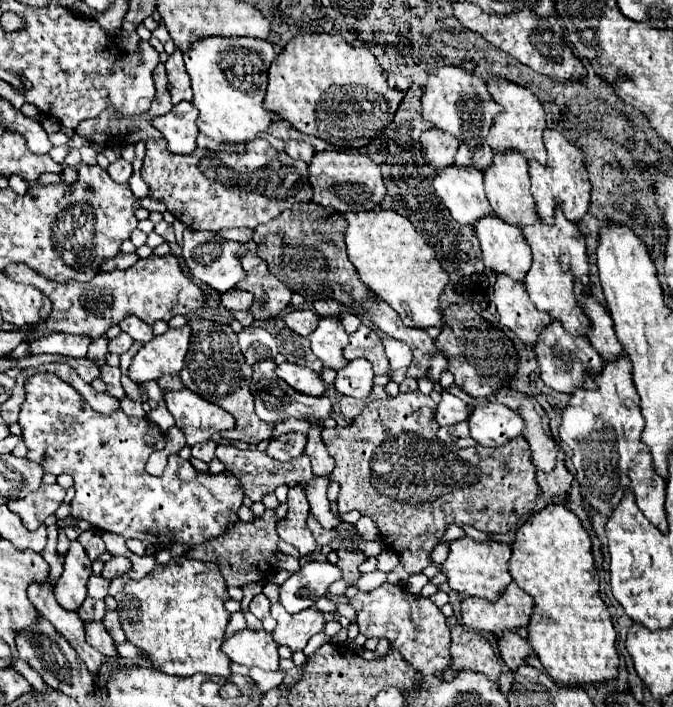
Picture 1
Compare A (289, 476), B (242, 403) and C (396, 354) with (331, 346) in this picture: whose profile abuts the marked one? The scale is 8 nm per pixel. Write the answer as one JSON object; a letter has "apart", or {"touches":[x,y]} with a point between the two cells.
{"A":"apart","B":"apart","C":"apart"}

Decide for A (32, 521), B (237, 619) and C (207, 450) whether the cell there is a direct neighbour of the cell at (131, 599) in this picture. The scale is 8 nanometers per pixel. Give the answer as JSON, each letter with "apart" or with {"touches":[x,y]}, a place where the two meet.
{"A":"apart","B":{"touches":[226,625]},"C":"apart"}

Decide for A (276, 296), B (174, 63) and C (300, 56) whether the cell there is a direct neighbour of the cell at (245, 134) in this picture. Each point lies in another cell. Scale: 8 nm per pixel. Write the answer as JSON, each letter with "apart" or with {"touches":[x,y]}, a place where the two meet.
{"A":"apart","B":{"touches":[187,75]},"C":{"touches":[267,86]}}

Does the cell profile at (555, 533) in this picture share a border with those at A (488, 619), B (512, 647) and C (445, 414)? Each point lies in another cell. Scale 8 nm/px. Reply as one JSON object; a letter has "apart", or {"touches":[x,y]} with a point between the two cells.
{"A":{"touches":[531,599]},"B":{"touches":[530,646]},"C":"apart"}

